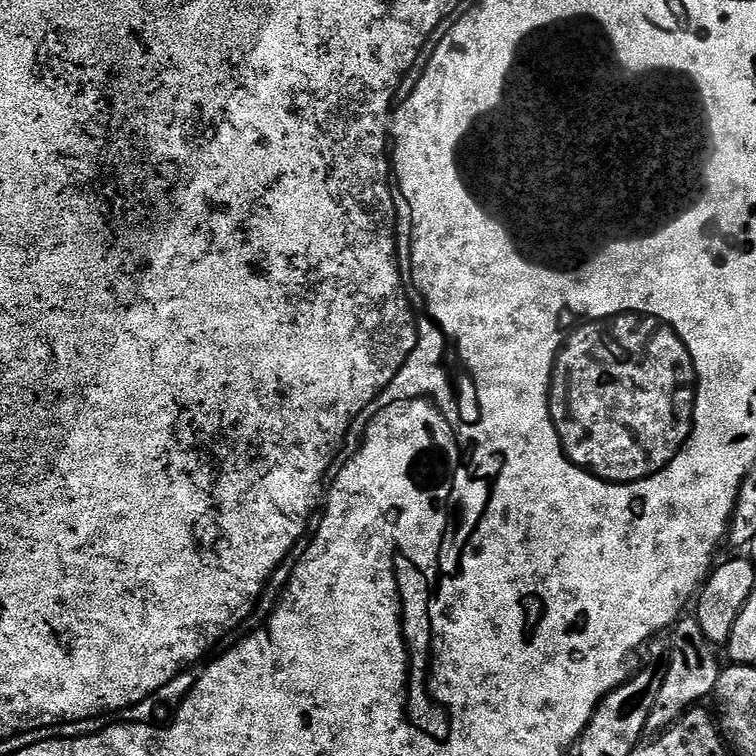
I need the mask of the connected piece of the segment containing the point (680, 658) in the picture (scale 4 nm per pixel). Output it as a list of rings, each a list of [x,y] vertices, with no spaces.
[[[684,618],[671,629],[670,647],[666,655],[664,681],[658,689],[658,696],[650,709],[644,731],[659,734],[671,728],[684,717],[689,708],[695,708],[716,691],[716,683],[722,671],[722,664],[716,661],[717,649],[704,637],[702,628],[695,618]]]

